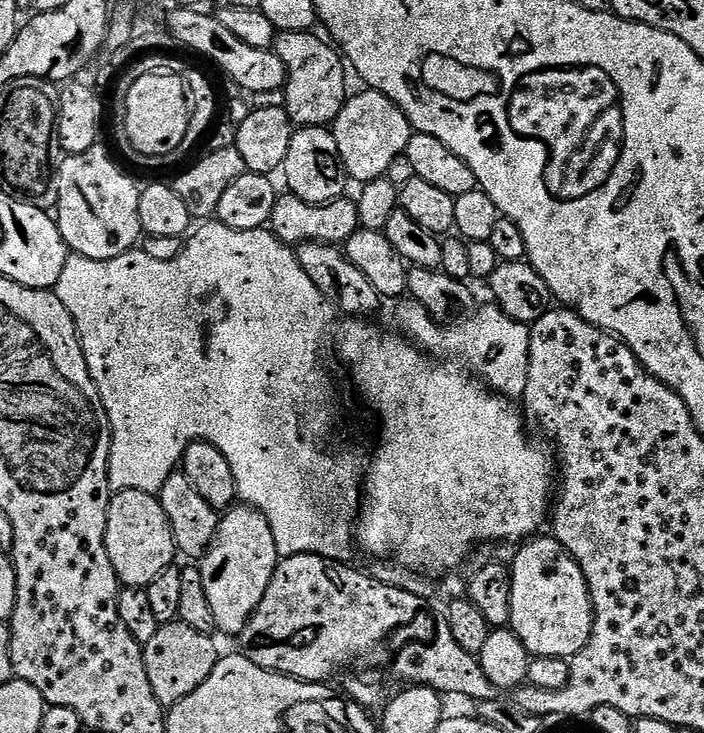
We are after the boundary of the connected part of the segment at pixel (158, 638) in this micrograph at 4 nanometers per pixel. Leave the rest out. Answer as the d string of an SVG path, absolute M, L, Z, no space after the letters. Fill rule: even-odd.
M162 624L158 634L143 645L146 662L146 678L150 678L150 690L154 690L154 698L165 706L182 702L186 694L194 694L206 678L210 678L210 670L214 670L218 659L213 637L206 632L199 632L190 626L181 624Z

